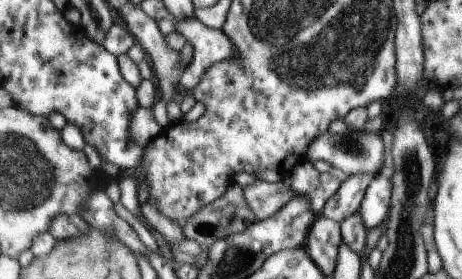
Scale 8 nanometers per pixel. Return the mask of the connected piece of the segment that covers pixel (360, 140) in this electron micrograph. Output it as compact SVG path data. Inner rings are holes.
M347 129L346 135L330 135L330 133L326 131L322 136L316 137L316 139L312 141L308 148L307 155L308 162L318 161L318 159L320 159L320 161L326 161L326 163L330 163L332 167L340 169L340 171L342 171L342 173L346 173L346 175L366 173L366 175L370 175L371 179L372 175L379 173L380 168L382 167L382 161L384 161L384 143L382 143L379 133L367 133L363 129L360 131Z

